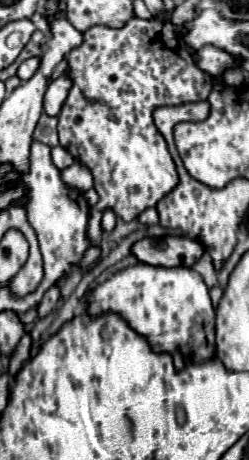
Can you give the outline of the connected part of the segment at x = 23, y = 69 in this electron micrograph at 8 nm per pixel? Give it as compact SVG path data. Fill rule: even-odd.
M32 57L32 59L24 61L24 63L18 67L18 73L16 73L16 75L20 77L20 81L28 81L28 79L36 73L38 63L40 63L40 59L38 59L38 57Z

